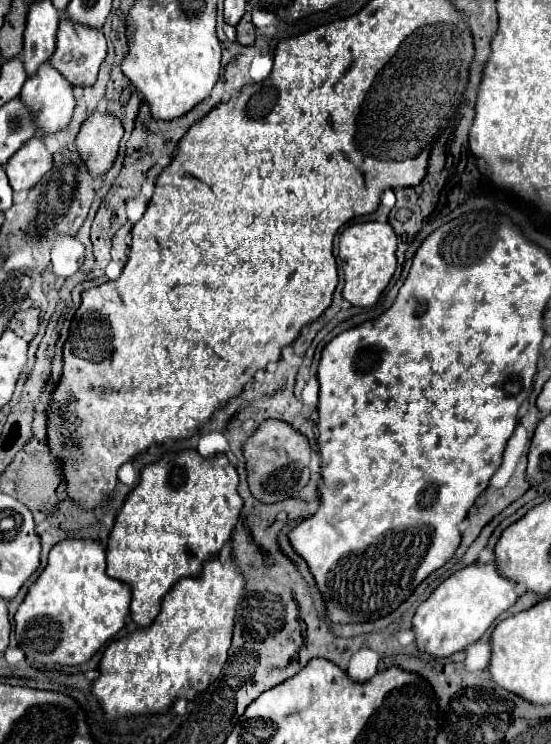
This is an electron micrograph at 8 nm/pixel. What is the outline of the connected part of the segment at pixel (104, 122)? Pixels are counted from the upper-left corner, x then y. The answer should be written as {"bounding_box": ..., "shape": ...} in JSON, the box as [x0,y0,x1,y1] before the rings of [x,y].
{"bounding_box":[76,109,124,175],"shape":[[[96,109],[82,123],[76,143],[92,175],[102,175],[112,167],[118,155],[118,143],[122,135],[124,135],[124,127],[120,119],[108,111]]]}

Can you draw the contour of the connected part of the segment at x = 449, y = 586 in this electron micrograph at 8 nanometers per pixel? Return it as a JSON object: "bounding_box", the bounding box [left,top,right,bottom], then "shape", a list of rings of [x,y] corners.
{"bounding_box":[412,561,516,657],"shape":[[[496,561],[486,565],[472,563],[458,569],[446,581],[442,581],[416,609],[412,625],[416,629],[418,649],[434,657],[448,657],[456,651],[466,649],[470,643],[478,641],[494,623],[494,619],[510,609],[516,599],[516,583],[498,573]]]}

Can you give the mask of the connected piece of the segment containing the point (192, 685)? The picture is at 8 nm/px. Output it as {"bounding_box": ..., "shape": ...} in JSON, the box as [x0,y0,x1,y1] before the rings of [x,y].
{"bounding_box":[92,555,246,719],"shape":[[[230,555],[224,563],[212,557],[204,563],[200,575],[180,579],[164,597],[162,611],[150,627],[140,627],[134,633],[112,641],[100,661],[100,677],[92,683],[92,691],[98,697],[108,719],[138,715],[138,713],[164,713],[174,699],[194,699],[210,683],[214,683],[228,659],[228,649],[234,633],[234,617],[238,601],[244,595],[246,579],[238,569],[238,563]]]}

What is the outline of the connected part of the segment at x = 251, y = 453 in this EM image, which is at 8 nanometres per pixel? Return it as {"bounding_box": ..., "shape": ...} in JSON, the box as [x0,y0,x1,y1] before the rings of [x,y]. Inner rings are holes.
{"bounding_box":[244,421,310,503],"shape":[[[264,421],[260,429],[246,441],[244,457],[248,471],[248,485],[252,495],[262,503],[278,503],[282,499],[294,497],[308,483],[308,463],[310,463],[310,443],[296,431],[290,423],[284,421]]]}

